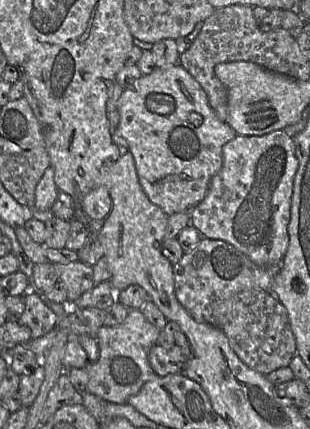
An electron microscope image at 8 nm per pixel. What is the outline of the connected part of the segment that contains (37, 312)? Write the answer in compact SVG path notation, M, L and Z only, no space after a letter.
M30 289L24 297L25 309L18 322L30 329L32 339L42 337L56 326L58 316L45 303L45 294Z

